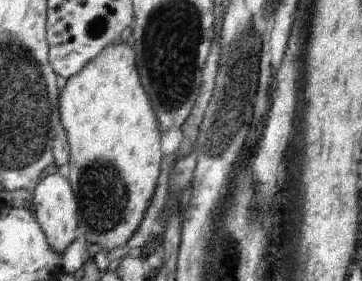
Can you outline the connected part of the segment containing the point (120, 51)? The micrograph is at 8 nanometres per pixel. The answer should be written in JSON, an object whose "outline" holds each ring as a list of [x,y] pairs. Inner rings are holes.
{"outline":[[[117,40],[99,56],[89,60],[81,72],[67,79],[65,87],[59,92],[58,101],[62,128],[68,136],[70,157],[65,171],[77,201],[80,238],[89,244],[103,246],[105,251],[126,246],[149,208],[164,156],[157,116],[141,84],[131,42]]]}

